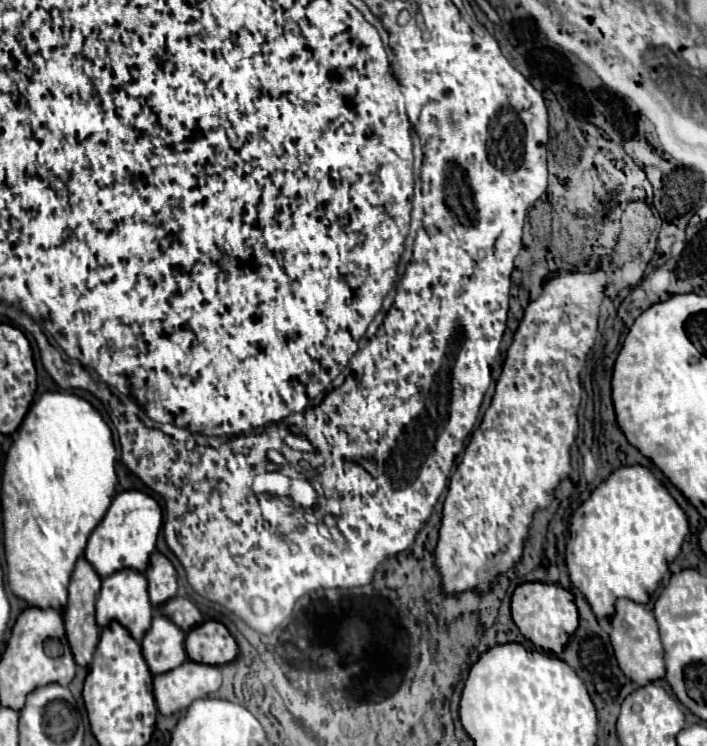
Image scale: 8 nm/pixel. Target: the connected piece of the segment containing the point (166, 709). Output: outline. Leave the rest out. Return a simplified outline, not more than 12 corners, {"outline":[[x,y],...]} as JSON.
{"outline":[[184,661],[154,677],[162,715],[216,693],[220,667]]}

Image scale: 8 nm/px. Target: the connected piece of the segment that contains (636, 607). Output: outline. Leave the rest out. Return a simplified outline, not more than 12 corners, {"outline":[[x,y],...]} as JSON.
{"outline":[[616,601],[610,641],[622,673],[664,679],[658,623],[650,609]]}

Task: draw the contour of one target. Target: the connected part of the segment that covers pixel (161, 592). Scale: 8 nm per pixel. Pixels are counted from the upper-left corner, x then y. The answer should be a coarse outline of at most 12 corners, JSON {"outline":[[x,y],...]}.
{"outline":[[160,551],[150,555],[146,579],[156,609],[176,595],[176,569]]}

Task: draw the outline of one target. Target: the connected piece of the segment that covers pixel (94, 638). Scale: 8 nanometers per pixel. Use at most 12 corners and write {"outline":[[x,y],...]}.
{"outline":[[80,557],[68,585],[66,639],[78,667],[100,641],[100,577]]}

